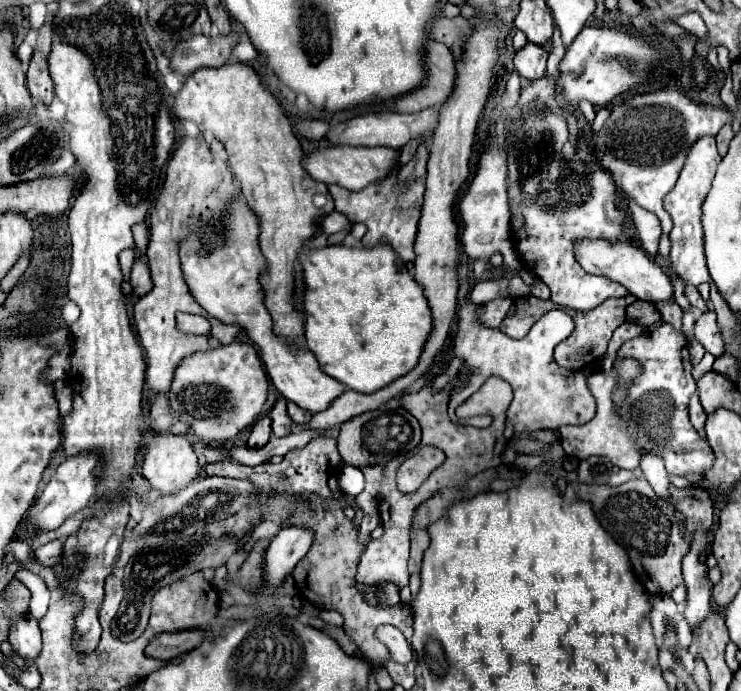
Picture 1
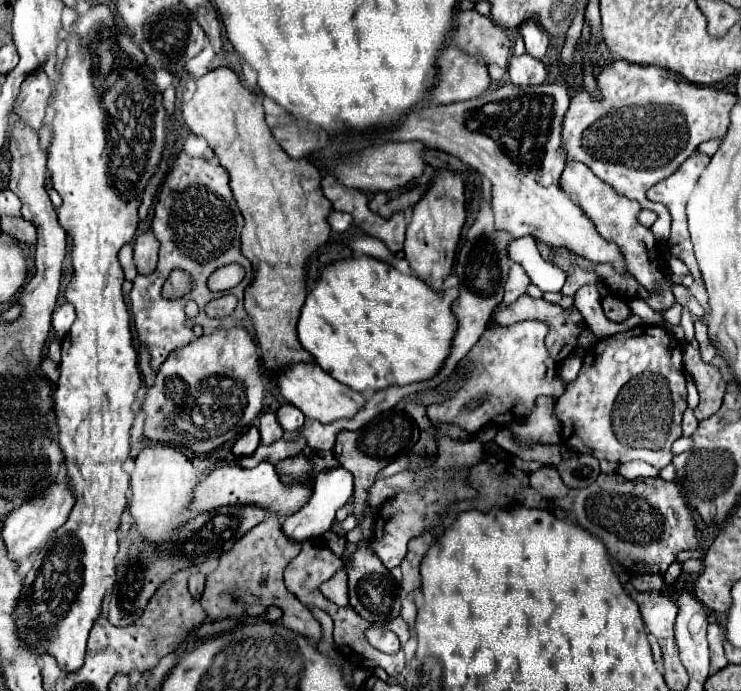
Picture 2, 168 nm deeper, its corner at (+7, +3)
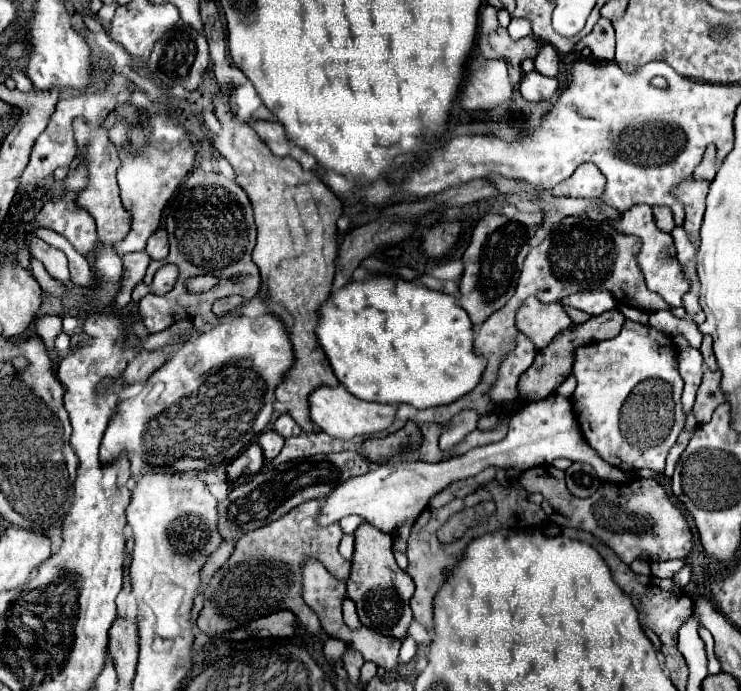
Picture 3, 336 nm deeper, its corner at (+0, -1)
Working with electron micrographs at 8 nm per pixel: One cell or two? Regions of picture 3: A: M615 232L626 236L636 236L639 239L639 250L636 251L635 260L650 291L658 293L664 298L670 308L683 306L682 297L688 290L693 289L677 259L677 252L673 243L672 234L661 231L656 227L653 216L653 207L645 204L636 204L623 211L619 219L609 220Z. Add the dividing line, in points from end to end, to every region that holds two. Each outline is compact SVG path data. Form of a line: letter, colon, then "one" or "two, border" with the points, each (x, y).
A: one

